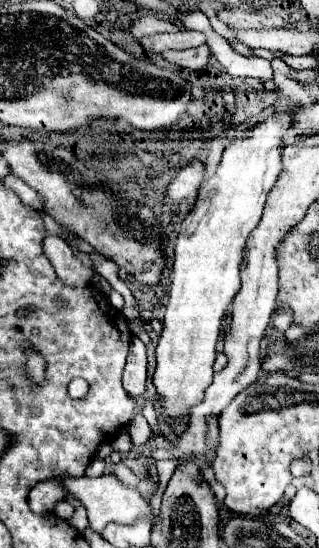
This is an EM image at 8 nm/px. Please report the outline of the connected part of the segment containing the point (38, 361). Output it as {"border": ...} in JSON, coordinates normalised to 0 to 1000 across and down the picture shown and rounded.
{"border":[[[91,639],[85,646],[91,646],[85,650],[85,682],[103,697],[116,697],[116,693],[129,697],[141,690],[141,661],[129,650],[116,650],[116,642]]]}

